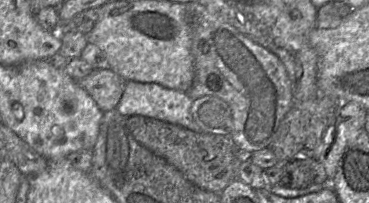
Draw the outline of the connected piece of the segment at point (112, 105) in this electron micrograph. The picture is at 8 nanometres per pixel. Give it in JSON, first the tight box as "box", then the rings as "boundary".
{"box":[78,68,127,111],"boundary":[[[110,68],[93,70],[78,80],[103,111],[117,109],[127,81]]]}

